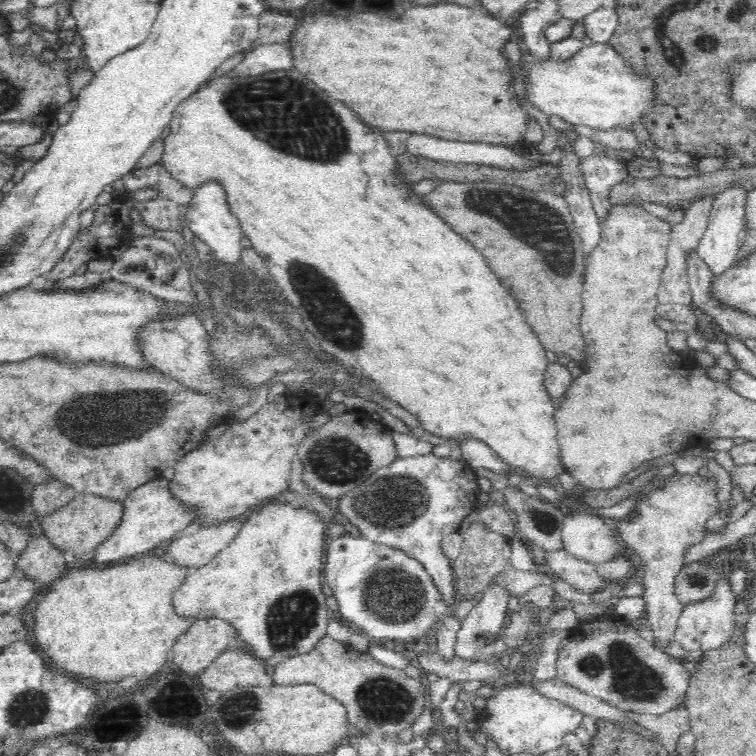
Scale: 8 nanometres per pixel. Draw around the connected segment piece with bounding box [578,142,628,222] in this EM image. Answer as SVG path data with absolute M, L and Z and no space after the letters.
M594 142L594 146L593 154L581 158L578 166L590 191L594 210L602 222L613 205L609 199L611 188L628 179L627 165L600 143Z

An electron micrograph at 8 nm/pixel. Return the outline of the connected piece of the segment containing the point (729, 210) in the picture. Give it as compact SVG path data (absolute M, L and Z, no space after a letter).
M728 186L724 192L719 192L713 202L709 221L704 236L699 242L698 256L709 266L714 274L720 274L730 268L730 264L737 260L739 251L739 238L742 232L742 224L745 220L745 206L750 190L745 186Z

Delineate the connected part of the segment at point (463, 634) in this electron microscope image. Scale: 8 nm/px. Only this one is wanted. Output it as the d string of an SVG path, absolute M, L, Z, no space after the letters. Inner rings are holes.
M496 579L487 592L482 594L480 602L461 621L456 636L456 657L472 661L493 661L495 648L492 644L499 638L499 631L502 630L511 597L512 593L506 589L505 584Z

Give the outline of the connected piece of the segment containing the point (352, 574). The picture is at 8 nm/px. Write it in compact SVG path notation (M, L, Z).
M347 533L342 534L339 538L336 538L336 540L329 539L326 544L326 550L327 560L324 564L323 574L326 579L326 585L329 586L339 604L337 615L343 622L359 626L362 630L362 634L367 636L368 639L380 640L381 638L391 638L391 642L392 640L402 640L402 642L410 642L410 640L414 640L414 642L423 642L424 638L435 632L435 629L445 620L445 617L449 612L449 607L444 603L442 593L440 593L438 587L434 585L430 574L424 569L424 566L418 562L418 560L408 556L406 552L385 546L384 544L370 543L365 542L364 540L354 540Z

